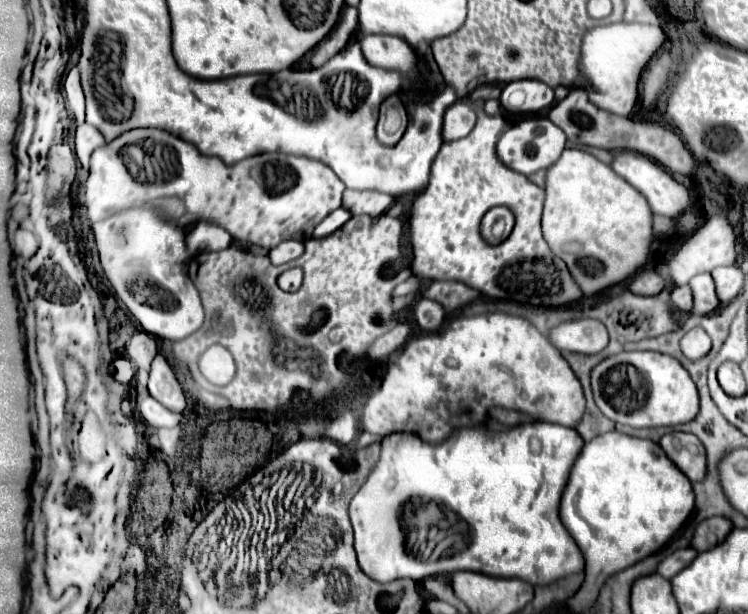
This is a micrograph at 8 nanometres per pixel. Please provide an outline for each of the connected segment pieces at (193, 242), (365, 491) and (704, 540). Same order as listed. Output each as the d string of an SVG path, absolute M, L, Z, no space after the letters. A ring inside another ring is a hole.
M200 221L188 233L186 243L188 243L188 251L192 255L196 255L196 253L204 253L204 251L222 251L232 245L232 237L220 225Z
M526 423L506 431L492 431L486 425L460 427L436 445L426 443L412 433L388 435L382 439L382 455L378 463L350 501L350 521L356 539L354 547L362 571L370 579L384 583L384 573L406 573L406 577L422 581L432 575L468 569L494 577L518 577L532 585L548 585L560 577L578 573L584 567L584 557L558 517L558 503L582 445L584 441L574 429L558 423ZM412 497L448 505L466 521L472 537L468 539L464 535L460 549L452 549L452 555L448 557L440 557L436 561L416 561L416 557L410 557L406 551L404 530L398 519L402 505Z
M710 517L696 527L692 537L692 547L698 551L712 549L726 539L730 529L732 529L732 523L726 517Z

